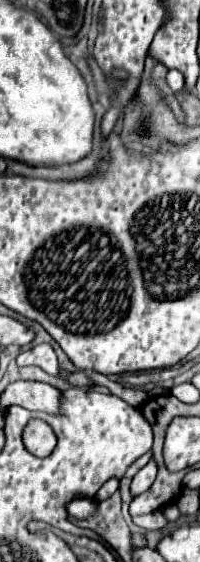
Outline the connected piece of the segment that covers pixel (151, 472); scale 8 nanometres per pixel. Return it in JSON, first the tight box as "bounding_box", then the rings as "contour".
{"bounding_box":[131,461,157,495],"contour":[[[149,461],[149,463],[133,477],[131,493],[133,493],[133,495],[141,495],[143,491],[147,491],[147,489],[153,485],[155,475],[157,475],[157,463],[155,463],[155,461]]]}

